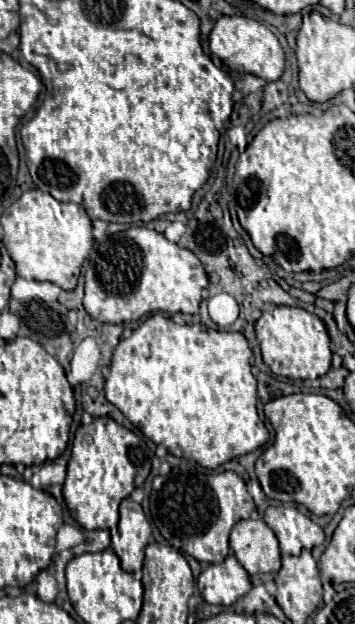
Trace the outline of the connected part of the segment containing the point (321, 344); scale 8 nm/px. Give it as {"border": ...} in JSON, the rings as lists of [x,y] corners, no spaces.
{"border":[[[269,306],[255,322],[257,342],[263,352],[263,362],[273,374],[285,378],[321,378],[331,368],[331,338],[319,316],[291,306]]]}

